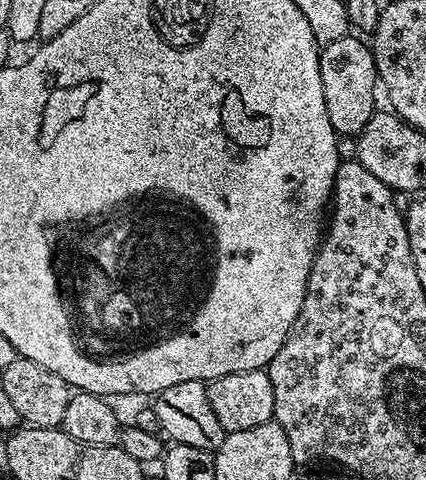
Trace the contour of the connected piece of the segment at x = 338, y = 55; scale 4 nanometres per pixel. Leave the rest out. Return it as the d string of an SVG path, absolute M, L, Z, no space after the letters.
M354 33L321 48L320 85L324 85L324 105L328 109L328 121L332 121L334 134L339 137L357 137L374 116L376 104L374 94L379 94L378 71L374 68L374 53L369 42L361 43Z

